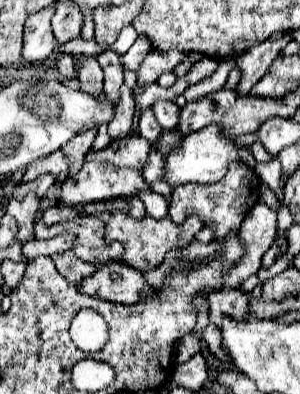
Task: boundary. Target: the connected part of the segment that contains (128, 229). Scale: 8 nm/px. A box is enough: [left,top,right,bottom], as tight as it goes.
[105,211,203,271]

